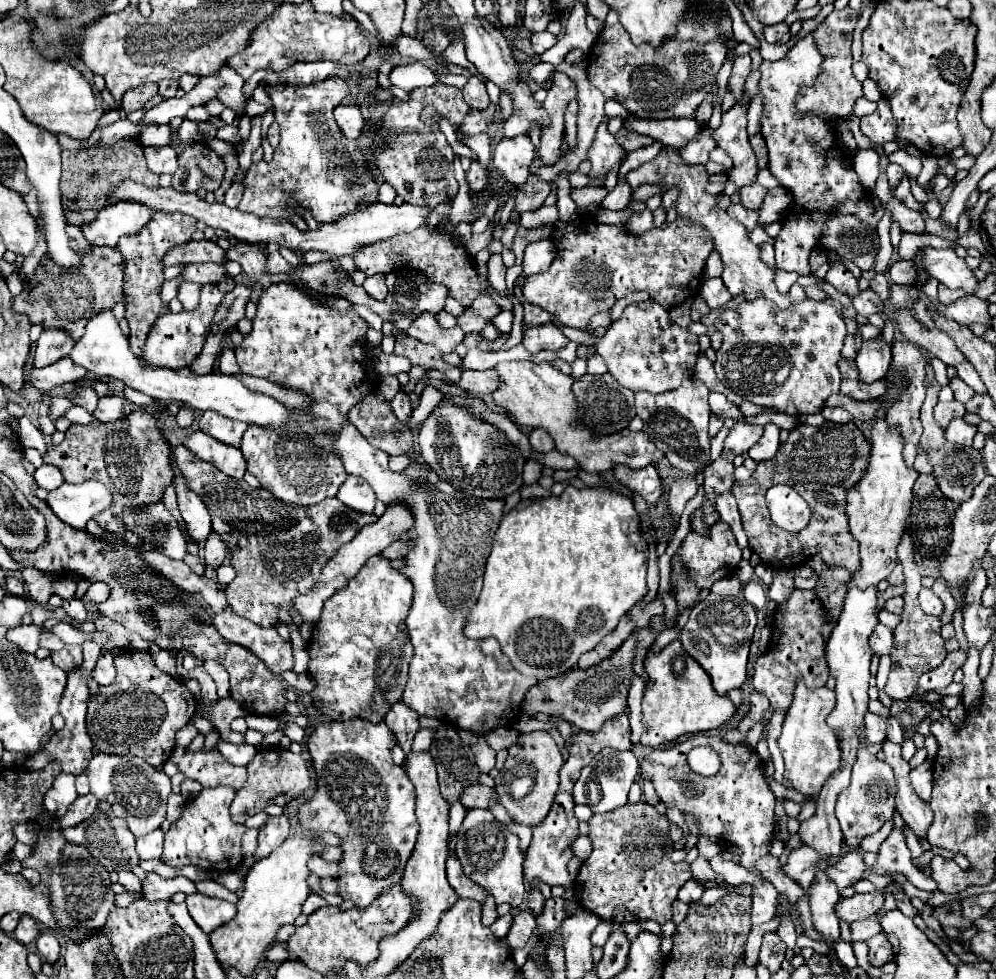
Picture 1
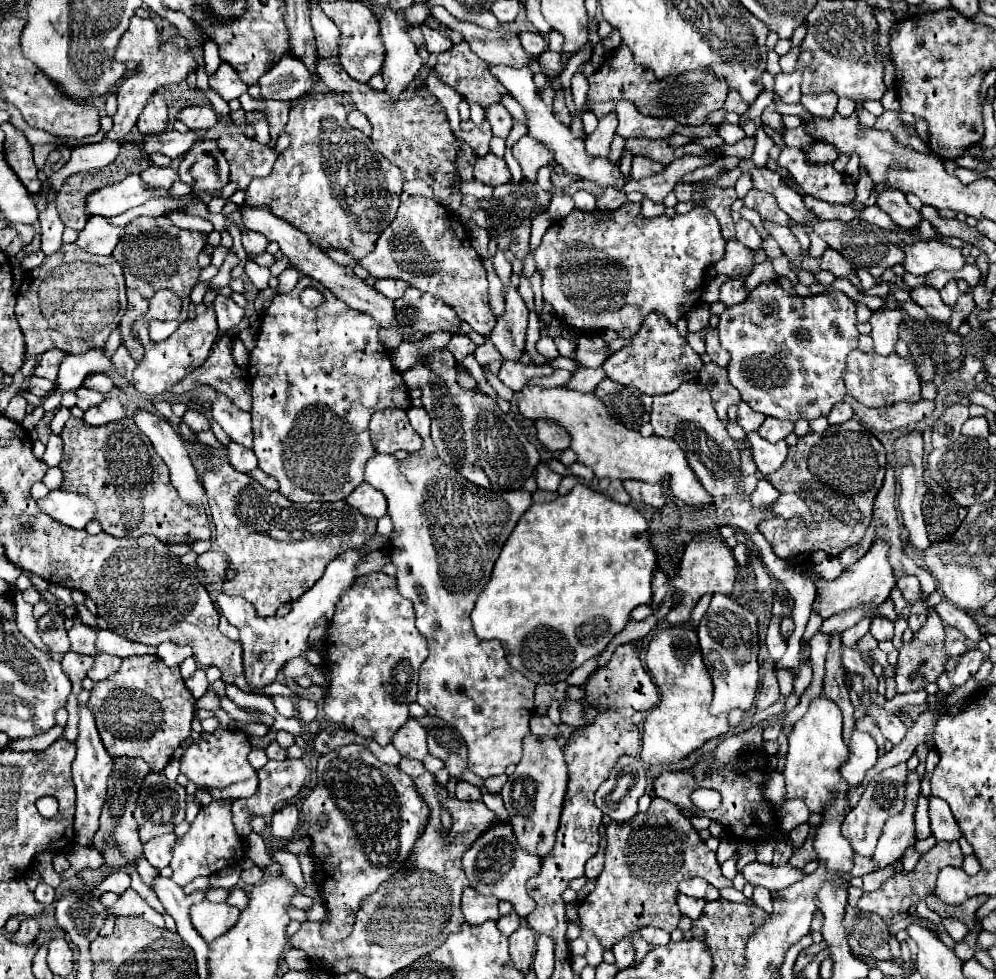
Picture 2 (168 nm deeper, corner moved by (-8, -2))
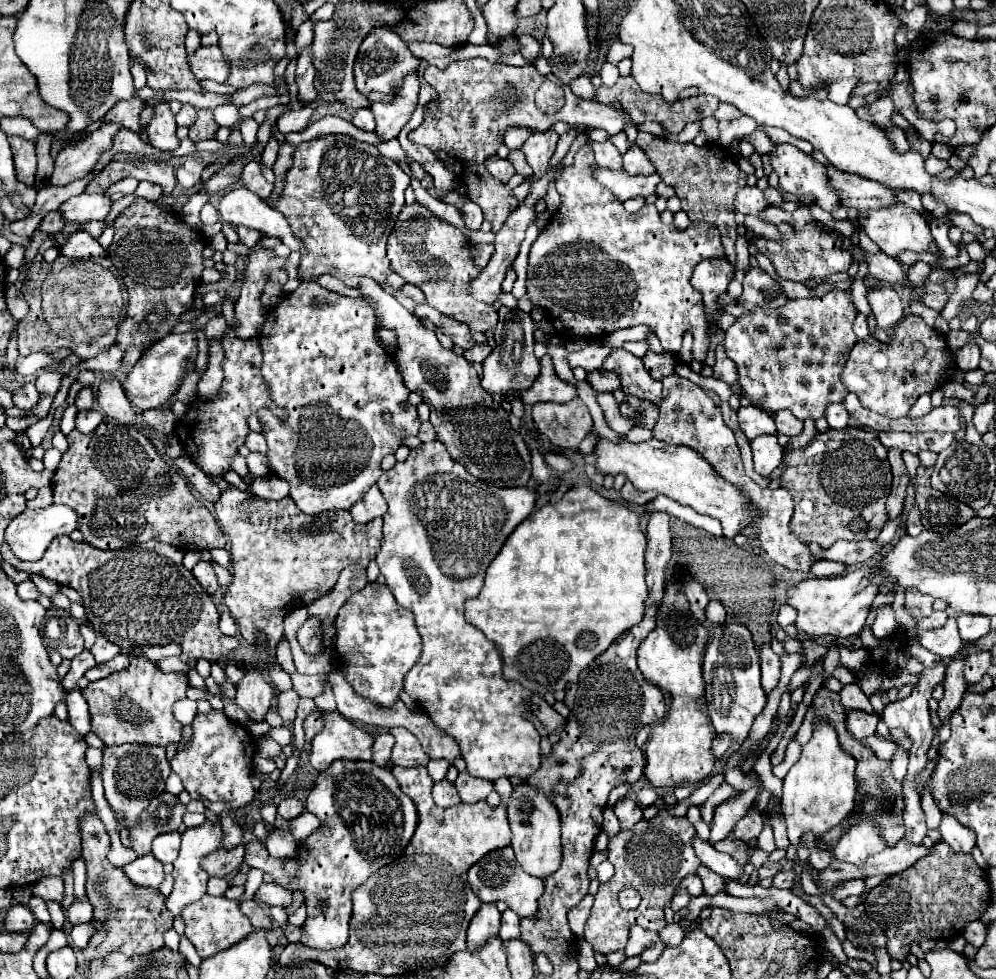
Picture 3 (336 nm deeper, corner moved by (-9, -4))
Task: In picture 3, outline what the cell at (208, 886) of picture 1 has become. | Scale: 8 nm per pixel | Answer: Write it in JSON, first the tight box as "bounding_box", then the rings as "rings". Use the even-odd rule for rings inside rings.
{"bounding_box":[240,899,272,927],"rings":[[[254,899],[242,901],[242,903],[240,903],[240,911],[250,917],[250,921],[252,921],[254,927],[270,927],[270,925],[272,925],[272,921],[270,921],[270,917],[266,915],[266,911],[264,911]]]}

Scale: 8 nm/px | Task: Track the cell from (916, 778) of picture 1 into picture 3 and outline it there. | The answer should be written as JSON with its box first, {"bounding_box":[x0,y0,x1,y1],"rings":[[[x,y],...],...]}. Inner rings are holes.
{"bounding_box":[938,813,974,853],"rings":[[[944,813],[942,815],[942,821],[940,821],[940,827],[938,827],[942,839],[954,849],[954,851],[962,851],[962,853],[970,853],[970,849],[974,847],[974,833],[972,829],[960,825],[952,815]]]}

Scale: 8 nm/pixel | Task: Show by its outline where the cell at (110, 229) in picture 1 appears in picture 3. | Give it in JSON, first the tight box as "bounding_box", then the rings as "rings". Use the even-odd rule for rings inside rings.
{"bounding_box":[60,233,106,259],"rings":[[[74,233],[70,239],[60,247],[60,253],[70,259],[84,259],[84,257],[100,257],[106,255],[106,249],[88,233]]]}

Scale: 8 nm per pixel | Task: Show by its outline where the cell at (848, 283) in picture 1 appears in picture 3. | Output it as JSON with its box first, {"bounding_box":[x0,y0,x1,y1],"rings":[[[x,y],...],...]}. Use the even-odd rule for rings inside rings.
{"bounding_box":[756,205,852,283],"rings":[[[770,205],[768,209],[764,209],[760,213],[760,219],[774,223],[784,235],[784,239],[780,243],[768,241],[768,239],[762,239],[762,237],[756,239],[758,251],[764,253],[772,261],[772,265],[776,267],[776,273],[782,279],[806,283],[808,279],[818,279],[818,277],[826,277],[826,275],[832,275],[832,273],[848,271],[848,267],[852,263],[852,255],[842,249],[840,241],[832,233],[824,233],[820,229],[820,225],[812,219],[812,215],[806,207],[798,207],[794,213],[786,213],[780,207]]]}

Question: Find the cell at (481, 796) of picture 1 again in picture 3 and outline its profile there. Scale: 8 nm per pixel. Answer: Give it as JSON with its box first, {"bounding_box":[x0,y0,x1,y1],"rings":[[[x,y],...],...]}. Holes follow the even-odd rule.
{"bounding_box":[432,779,460,807],"rings":[[[444,779],[440,783],[434,783],[432,797],[434,797],[436,805],[440,805],[440,807],[452,807],[452,805],[460,803],[460,795],[458,795],[454,783],[450,783],[448,779]]]}

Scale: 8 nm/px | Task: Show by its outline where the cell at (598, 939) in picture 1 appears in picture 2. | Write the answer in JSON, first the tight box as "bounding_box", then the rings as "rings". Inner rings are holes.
{"bounding_box":[629,931,649,961],"rings":[[[635,931],[635,933],[631,933],[629,935],[631,939],[633,939],[633,945],[635,945],[635,961],[641,961],[645,955],[647,955],[647,951],[649,951],[649,943],[647,941],[643,941],[641,937],[639,937],[639,933]]]}

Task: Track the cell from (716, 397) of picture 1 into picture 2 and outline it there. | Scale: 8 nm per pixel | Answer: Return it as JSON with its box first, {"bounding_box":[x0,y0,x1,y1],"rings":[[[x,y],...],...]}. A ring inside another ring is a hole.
{"bounding_box":[737,403,765,433],"rings":[[[739,403],[737,405],[737,423],[745,429],[745,433],[751,433],[751,431],[757,431],[765,419],[763,413],[755,413],[747,403]]]}

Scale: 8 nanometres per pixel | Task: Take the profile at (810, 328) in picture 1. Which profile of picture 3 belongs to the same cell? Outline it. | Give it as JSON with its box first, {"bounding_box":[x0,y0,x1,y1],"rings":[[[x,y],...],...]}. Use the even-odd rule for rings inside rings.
{"bounding_box":[724,291,858,421],"rings":[[[830,291],[820,299],[788,299],[780,309],[752,309],[736,317],[734,325],[726,329],[724,349],[726,355],[736,363],[738,383],[744,395],[754,403],[754,407],[764,411],[792,411],[800,421],[820,419],[830,403],[842,403],[848,389],[840,381],[840,373],[848,359],[852,345],[858,341],[852,323],[856,317],[856,307],[852,303],[850,291]]]}

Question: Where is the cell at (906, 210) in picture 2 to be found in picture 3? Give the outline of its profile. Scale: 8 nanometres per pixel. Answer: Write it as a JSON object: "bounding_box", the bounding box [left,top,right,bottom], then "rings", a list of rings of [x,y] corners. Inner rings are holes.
{"bounding_box":[828,167,898,211],"rings":[[[828,167],[828,177],[832,181],[832,187],[840,195],[840,203],[848,207],[856,207],[858,211],[892,207],[898,203],[898,197],[894,195],[894,191],[876,181],[850,175],[834,167]]]}

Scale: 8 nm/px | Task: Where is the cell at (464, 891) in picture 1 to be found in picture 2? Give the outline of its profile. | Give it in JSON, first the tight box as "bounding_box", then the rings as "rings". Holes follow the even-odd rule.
{"bounding_box":[463,887,499,925],"rings":[[[467,887],[463,891],[463,915],[469,925],[481,925],[489,919],[497,921],[499,919],[499,909],[497,909],[497,899],[495,897],[485,897],[479,895],[475,889]]]}

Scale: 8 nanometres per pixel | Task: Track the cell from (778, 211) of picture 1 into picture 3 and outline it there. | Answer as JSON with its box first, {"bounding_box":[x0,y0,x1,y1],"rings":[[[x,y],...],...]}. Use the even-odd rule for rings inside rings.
{"bounding_box":[712,345,738,383],"rings":[[[722,345],[716,347],[716,363],[714,363],[712,369],[714,369],[714,377],[716,377],[716,379],[722,379],[722,381],[726,381],[726,383],[736,383],[736,379],[738,379],[736,367],[734,367],[732,361],[726,357]]]}

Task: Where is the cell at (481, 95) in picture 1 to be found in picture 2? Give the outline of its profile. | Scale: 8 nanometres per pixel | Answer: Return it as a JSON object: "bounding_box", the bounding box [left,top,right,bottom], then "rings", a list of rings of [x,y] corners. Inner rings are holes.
{"bounding_box":[487,105,513,137],"rings":[[[491,105],[487,107],[487,119],[493,127],[493,135],[497,137],[507,137],[509,131],[513,129],[513,117],[509,115],[509,111],[503,105]]]}

